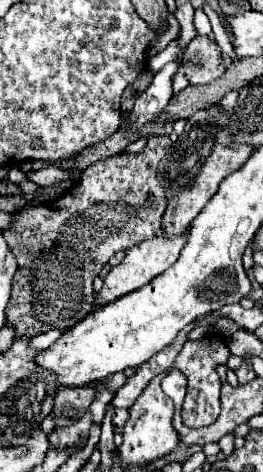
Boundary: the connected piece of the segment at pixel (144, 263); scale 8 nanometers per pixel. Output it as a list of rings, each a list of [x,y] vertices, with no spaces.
[[[189,230],[183,232],[183,234],[179,234],[179,236],[163,236],[163,234],[159,234],[155,238],[143,240],[139,244],[127,248],[123,262],[117,264],[117,266],[113,266],[111,272],[105,276],[105,280],[103,280],[105,284],[103,284],[101,292],[97,294],[97,300],[95,302],[99,306],[103,306],[103,304],[107,304],[111,300],[117,300],[119,296],[123,296],[127,292],[133,292],[135,288],[141,288],[143,284],[147,284],[149,280],[153,280],[157,274],[165,272],[179,258],[179,252],[187,244],[187,234],[189,234]]]

